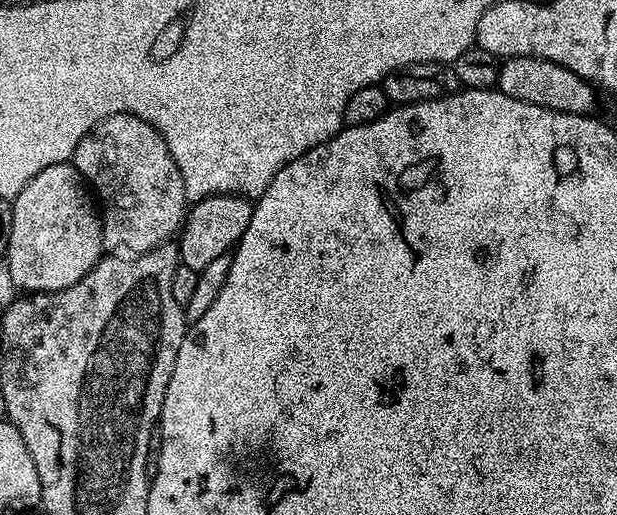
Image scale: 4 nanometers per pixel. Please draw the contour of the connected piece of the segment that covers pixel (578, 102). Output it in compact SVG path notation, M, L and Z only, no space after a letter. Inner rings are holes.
M509 57L499 67L499 92L513 99L521 99L521 103L533 103L537 107L545 107L553 111L561 111L569 115L586 117L594 114L596 86L586 81L581 75L569 71L569 67L561 67L561 63L553 63L540 57Z

